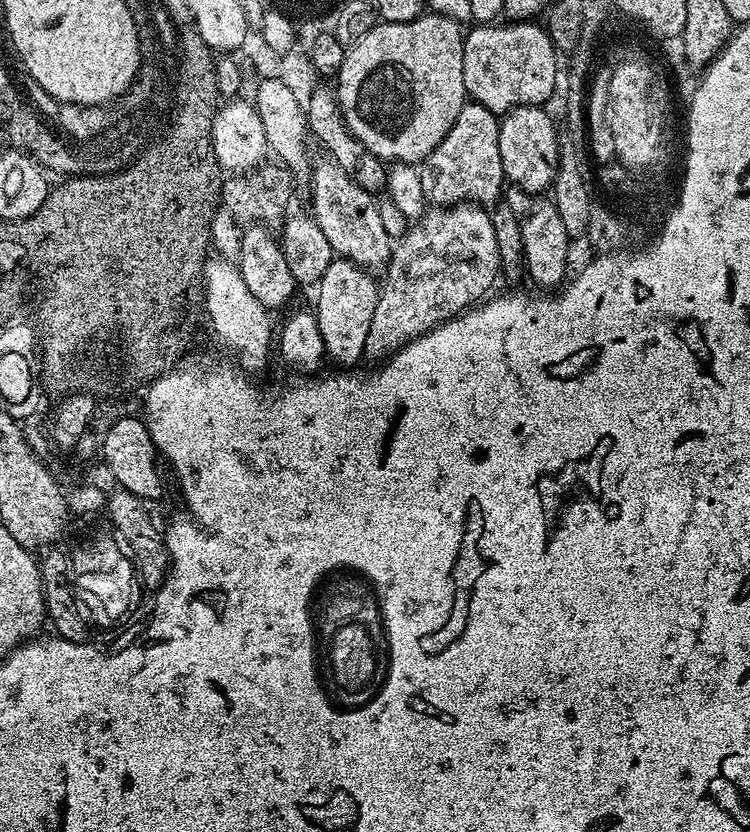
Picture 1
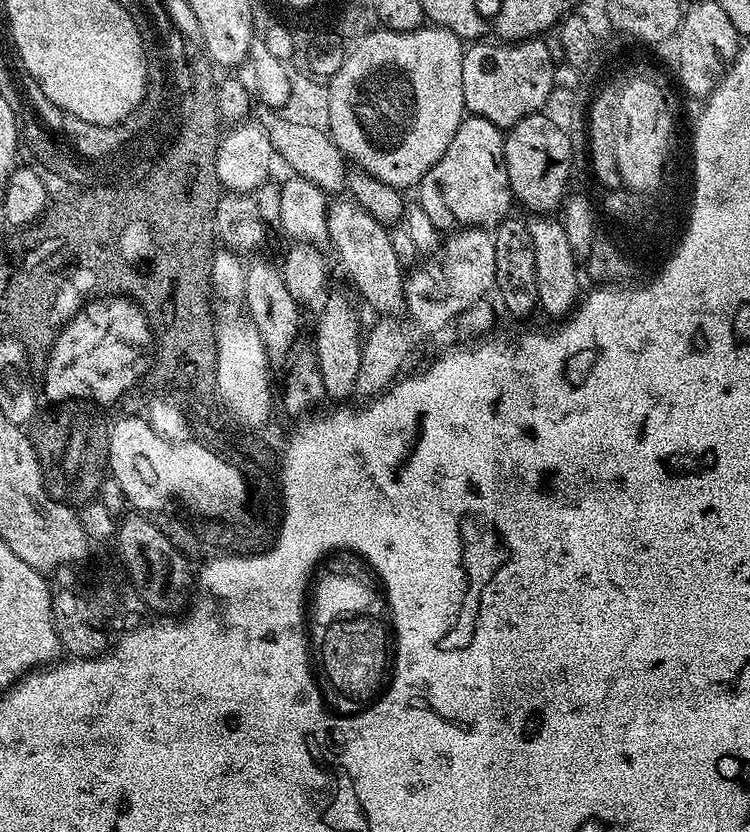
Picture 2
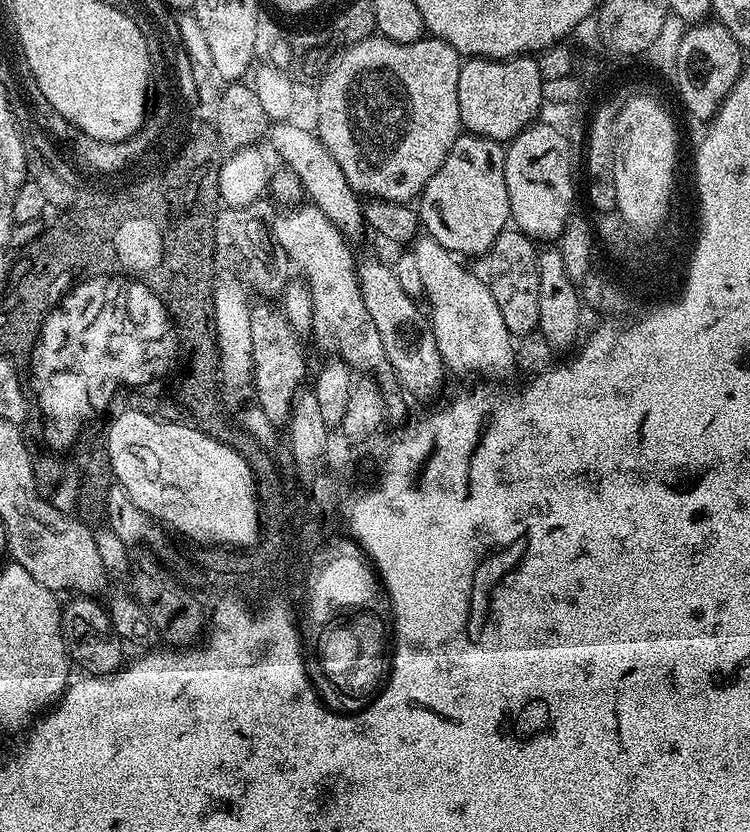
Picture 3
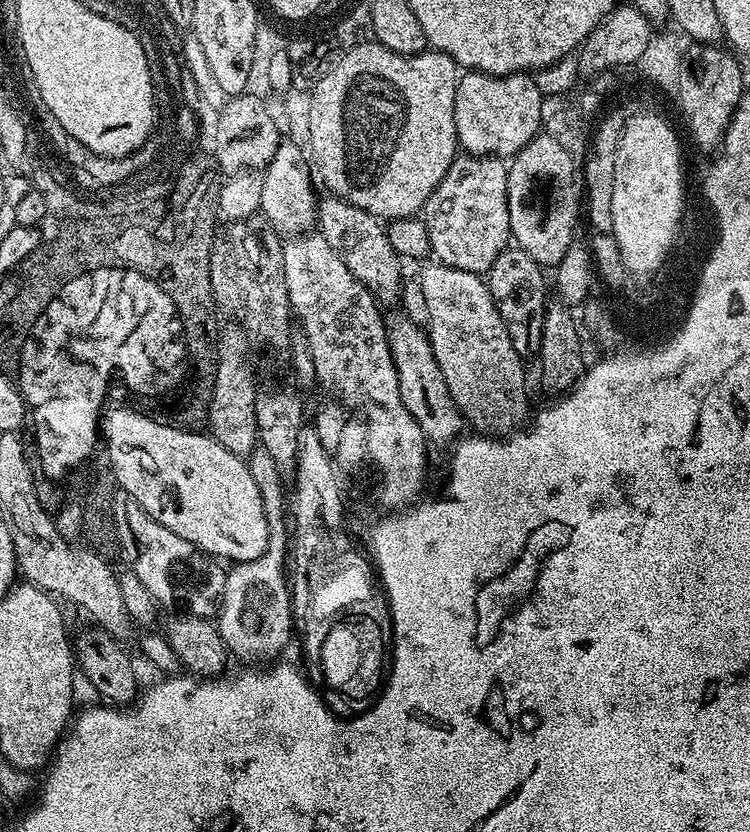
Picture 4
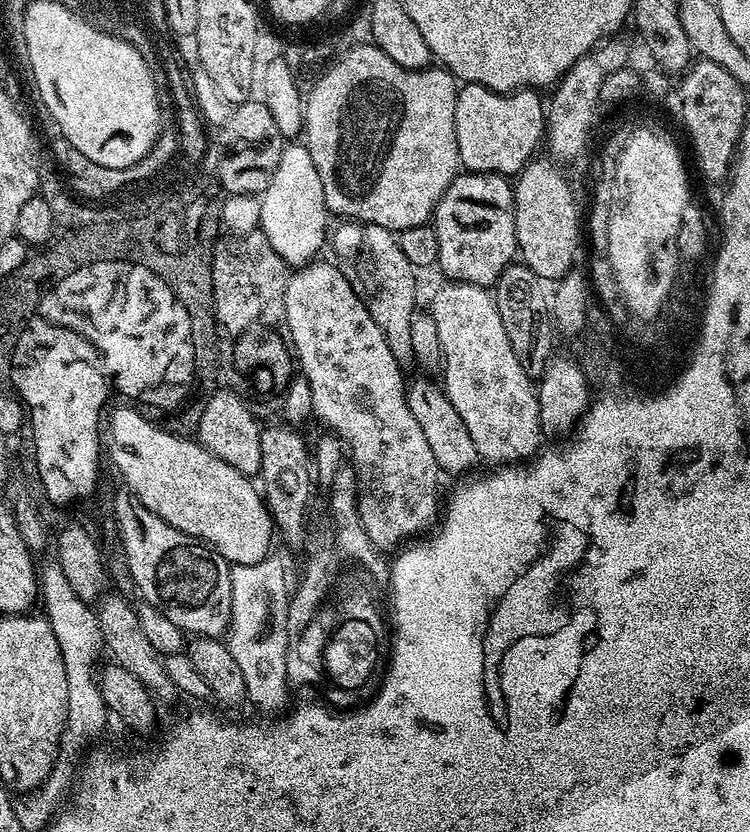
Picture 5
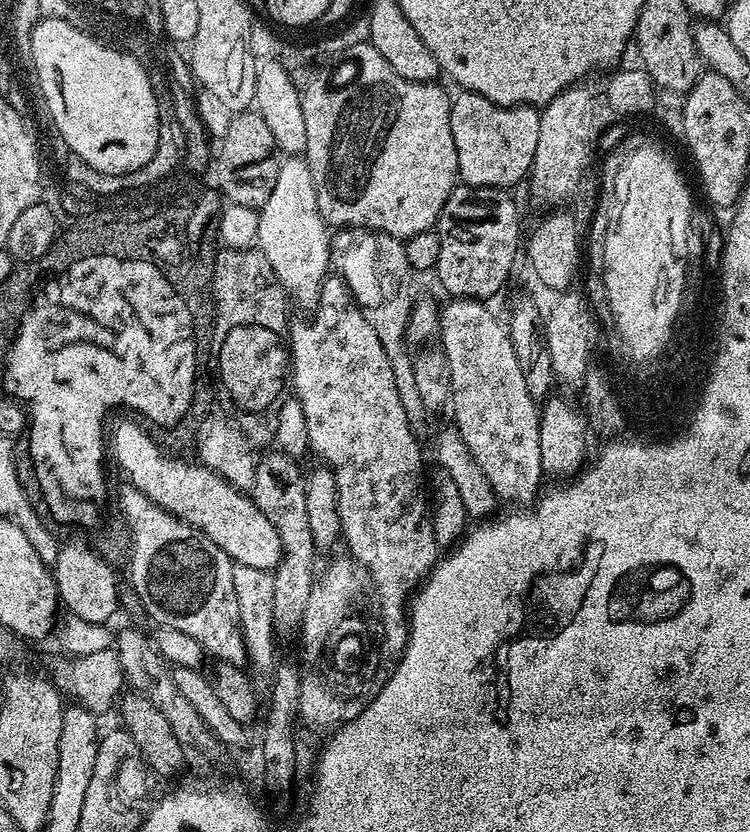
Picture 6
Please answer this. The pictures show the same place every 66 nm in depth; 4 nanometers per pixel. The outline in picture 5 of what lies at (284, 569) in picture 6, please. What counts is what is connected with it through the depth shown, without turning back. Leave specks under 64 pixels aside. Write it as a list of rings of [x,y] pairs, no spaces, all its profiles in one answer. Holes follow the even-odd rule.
[[[287,423],[272,424],[261,427],[261,468],[258,484],[262,489],[264,504],[272,515],[275,531],[292,548],[303,549],[306,544],[304,538],[304,515],[308,512],[308,499],[312,496],[314,485],[314,468],[310,463],[310,448],[304,445],[295,427]]]

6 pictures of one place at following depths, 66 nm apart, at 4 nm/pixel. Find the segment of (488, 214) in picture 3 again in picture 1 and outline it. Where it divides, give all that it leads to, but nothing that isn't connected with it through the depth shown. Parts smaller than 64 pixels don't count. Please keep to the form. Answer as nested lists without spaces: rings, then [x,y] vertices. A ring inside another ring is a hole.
[[[475,102],[464,103],[446,138],[442,138],[442,142],[438,142],[438,146],[434,146],[431,154],[419,165],[422,194],[429,205],[492,206],[501,199],[506,177],[502,170],[502,154],[498,152],[499,126],[497,113]]]

